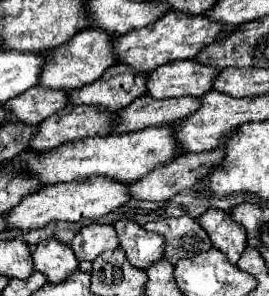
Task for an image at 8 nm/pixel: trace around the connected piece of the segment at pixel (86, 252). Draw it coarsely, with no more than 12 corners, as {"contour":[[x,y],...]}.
{"contour":[[84,226],[70,248],[78,260],[94,260],[118,248],[114,226]]}

